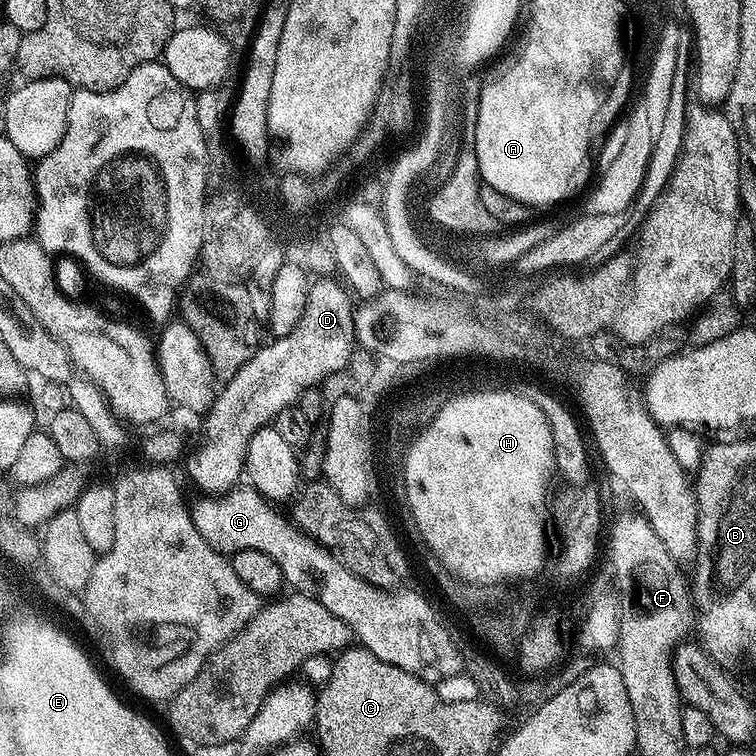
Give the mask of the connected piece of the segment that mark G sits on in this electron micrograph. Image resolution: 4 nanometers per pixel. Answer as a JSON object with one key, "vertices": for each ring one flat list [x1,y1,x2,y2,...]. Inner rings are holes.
{"vertices":[[236,486,227,494,219,498,204,498,200,504,200,509,192,512,192,521,196,524,196,529,206,538,206,542,221,554,231,554,242,550,262,550,266,551,264,538,266,526,278,526,280,519,285,513,279,507,273,506,265,500,255,488,251,486]]}

